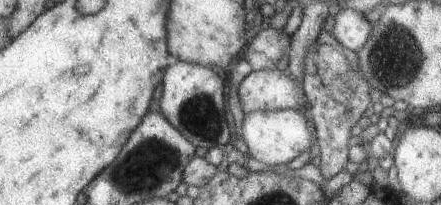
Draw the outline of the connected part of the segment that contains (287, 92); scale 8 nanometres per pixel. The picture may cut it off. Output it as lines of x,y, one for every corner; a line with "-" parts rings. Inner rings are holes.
283,69
273,71
251,70
246,76
245,81
240,85
240,102
244,113
249,111
281,111
283,109
305,110
308,106
304,87
297,85
293,77
289,77

